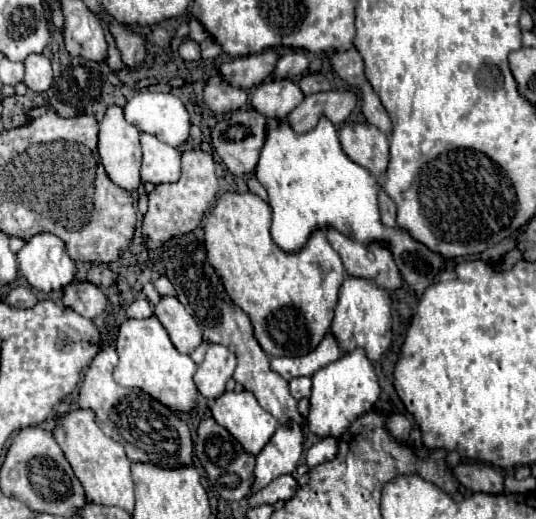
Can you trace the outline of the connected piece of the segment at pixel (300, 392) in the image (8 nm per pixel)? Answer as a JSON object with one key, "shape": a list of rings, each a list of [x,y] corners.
{"shape":[[[293,378],[289,382],[289,390],[291,390],[293,398],[297,398],[297,400],[309,398],[309,394],[311,394],[311,378]]]}

